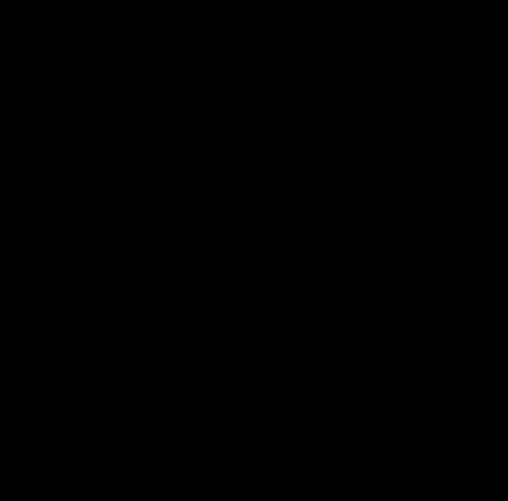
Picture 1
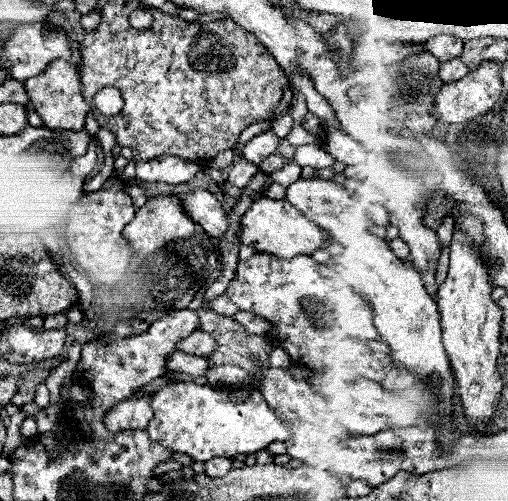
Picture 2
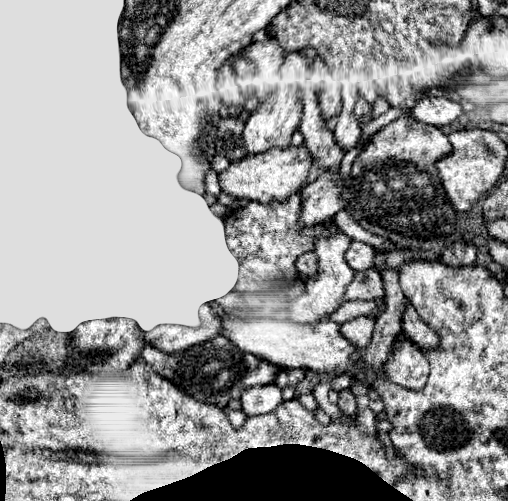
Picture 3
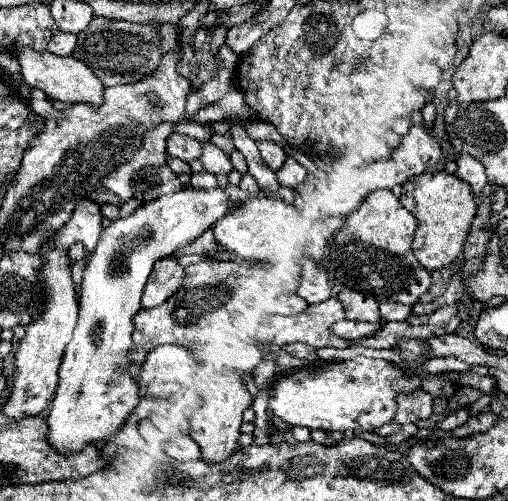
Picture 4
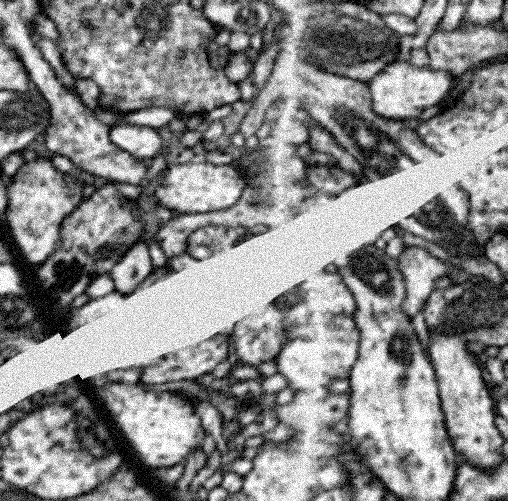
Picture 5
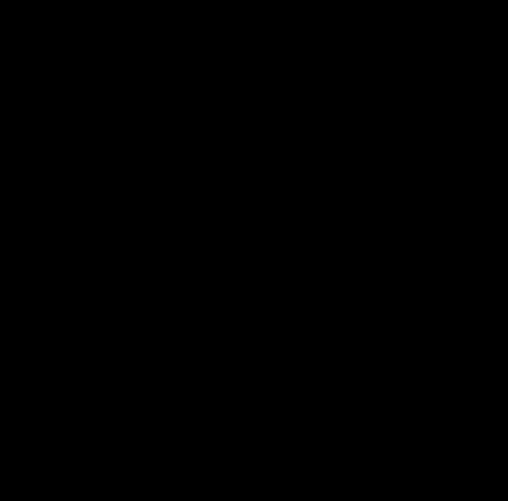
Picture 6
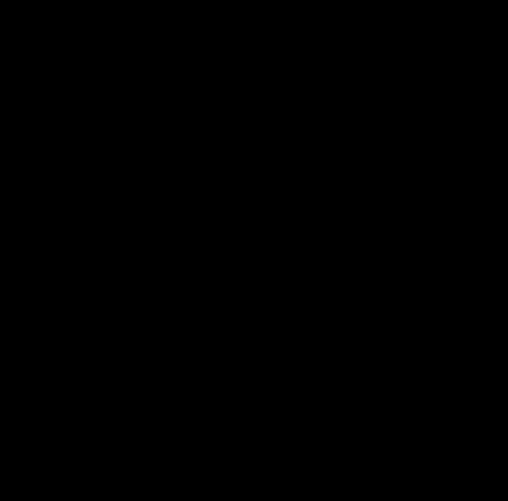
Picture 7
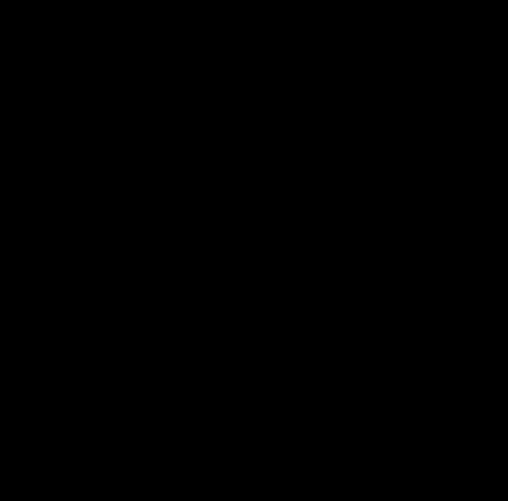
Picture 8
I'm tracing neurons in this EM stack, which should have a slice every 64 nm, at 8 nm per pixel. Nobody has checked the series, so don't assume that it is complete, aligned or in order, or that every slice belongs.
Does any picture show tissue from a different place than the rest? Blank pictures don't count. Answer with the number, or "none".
none

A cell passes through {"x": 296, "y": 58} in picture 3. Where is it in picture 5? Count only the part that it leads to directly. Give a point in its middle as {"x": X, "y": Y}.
{"x": 212, "y": 133}

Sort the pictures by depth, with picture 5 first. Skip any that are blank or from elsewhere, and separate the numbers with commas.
5, 4, 2, 3

